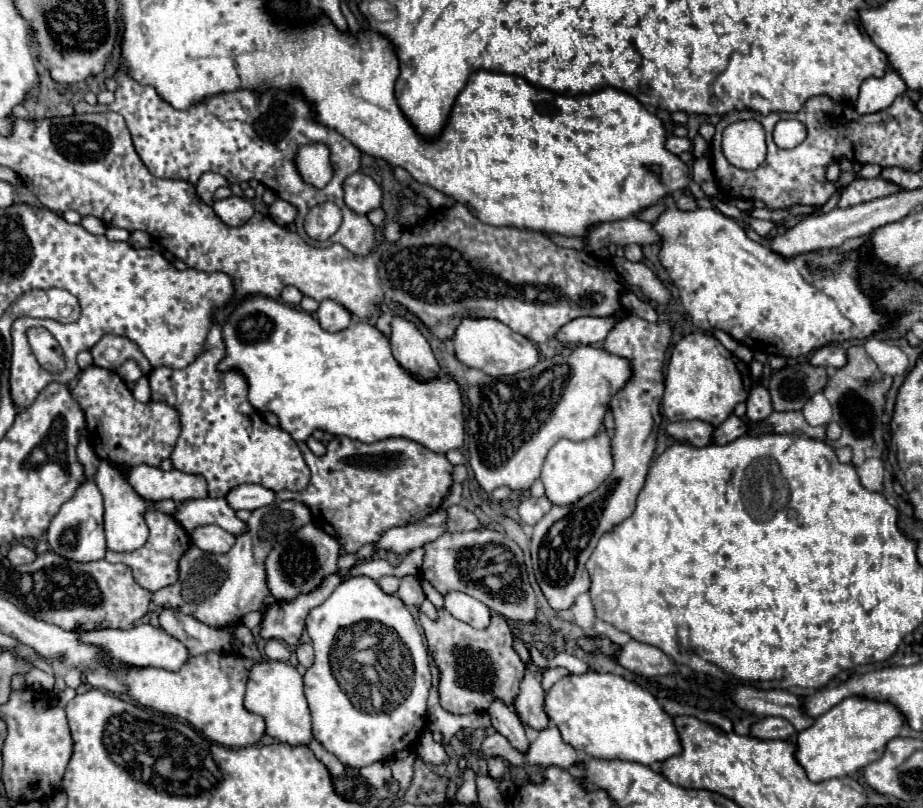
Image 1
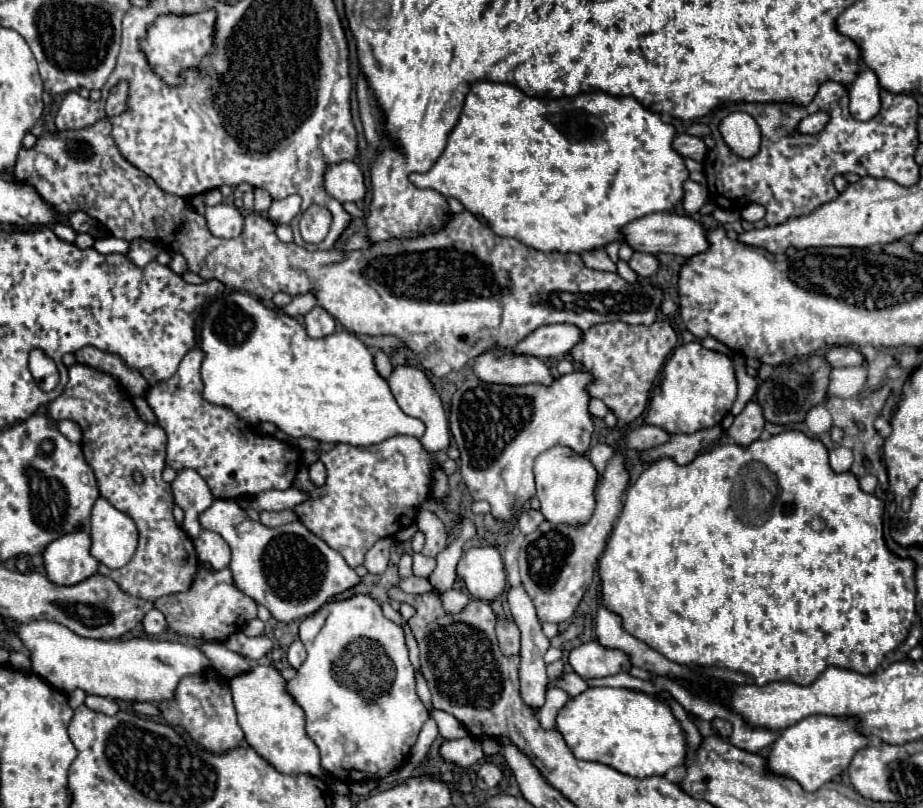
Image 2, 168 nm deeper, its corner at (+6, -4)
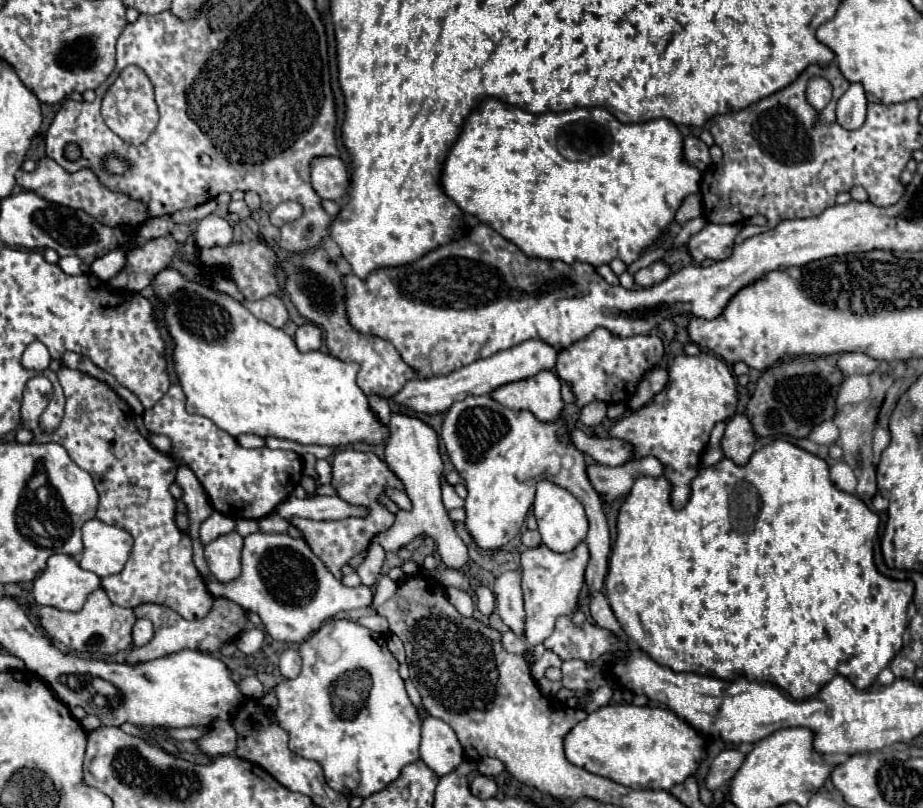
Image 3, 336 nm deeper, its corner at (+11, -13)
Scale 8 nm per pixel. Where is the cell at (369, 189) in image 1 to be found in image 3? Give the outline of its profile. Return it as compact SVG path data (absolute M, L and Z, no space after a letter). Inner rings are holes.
M313 157L311 161L311 185L321 199L339 199L345 195L349 177L347 167L339 157Z

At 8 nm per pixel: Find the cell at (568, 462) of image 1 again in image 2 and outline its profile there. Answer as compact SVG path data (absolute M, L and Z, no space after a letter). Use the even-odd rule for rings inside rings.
M552 446L550 450L546 450L536 458L534 476L536 476L536 496L540 500L540 512L544 514L546 520L554 524L588 522L596 506L594 492L598 482L598 470L594 468L594 464L590 464L586 454L578 454L566 446Z

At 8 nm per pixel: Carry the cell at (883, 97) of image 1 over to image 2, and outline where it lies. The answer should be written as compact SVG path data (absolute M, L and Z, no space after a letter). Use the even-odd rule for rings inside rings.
M870 68L862 70L850 86L850 114L856 120L870 120L880 110L880 84Z

